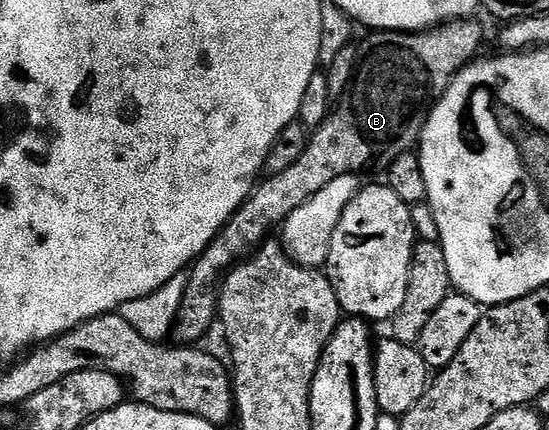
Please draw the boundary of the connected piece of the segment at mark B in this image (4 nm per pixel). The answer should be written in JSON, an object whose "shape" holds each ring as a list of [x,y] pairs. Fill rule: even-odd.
{"shape":[[[474,19],[445,21],[433,29],[413,33],[383,29],[365,35],[362,46],[356,49],[354,74],[348,87],[337,98],[326,120],[309,134],[300,159],[296,159],[288,171],[269,174],[267,181],[259,180],[214,242],[189,266],[182,306],[172,330],[177,344],[193,346],[201,342],[198,340],[213,325],[215,328],[218,317],[215,286],[227,271],[251,256],[293,209],[340,175],[362,175],[365,169],[381,161],[389,163],[401,153],[413,150],[434,102],[449,87],[455,73],[479,56],[478,48],[482,45],[482,29]]]}

